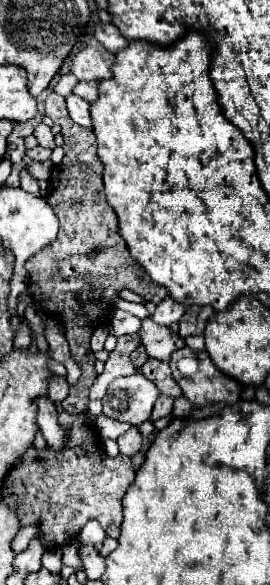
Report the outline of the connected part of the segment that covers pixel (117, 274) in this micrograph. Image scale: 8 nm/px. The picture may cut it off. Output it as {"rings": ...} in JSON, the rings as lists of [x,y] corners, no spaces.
{"rings":[[[52,91],[46,97],[44,107],[46,115],[62,127],[64,137],[64,159],[52,171],[52,193],[46,199],[60,221],[60,233],[54,243],[46,245],[26,261],[26,271],[30,295],[36,299],[34,305],[64,321],[70,353],[82,369],[82,377],[74,387],[70,387],[68,397],[62,401],[62,409],[76,415],[88,409],[88,393],[96,379],[94,363],[86,357],[86,351],[90,349],[90,335],[104,323],[110,313],[108,309],[114,309],[118,291],[122,287],[130,287],[130,283],[138,279],[138,271],[126,241],[118,235],[116,213],[104,197],[102,165],[96,155],[96,135],[92,129],[80,127],[68,117],[62,95]]]}

